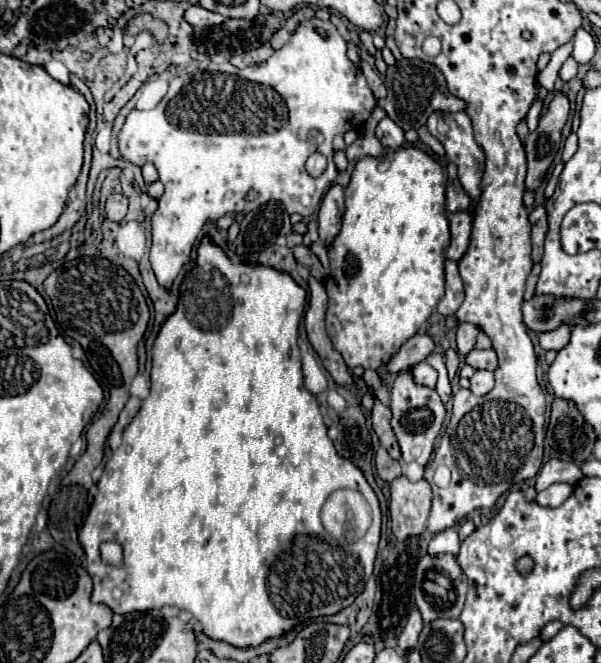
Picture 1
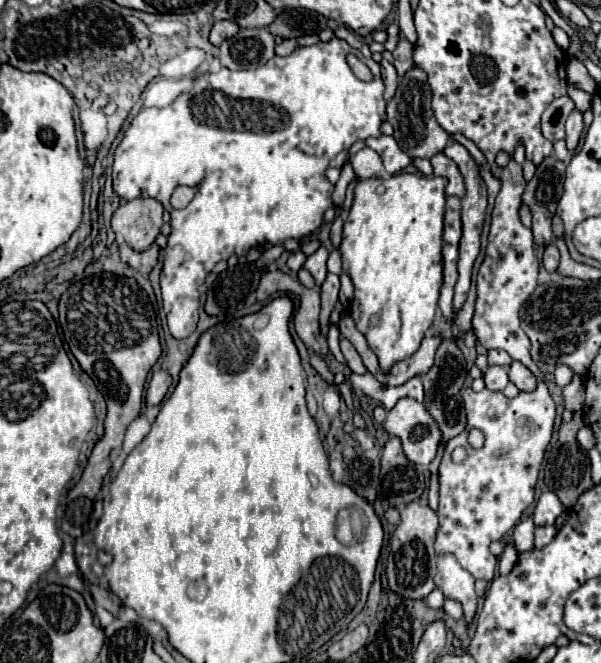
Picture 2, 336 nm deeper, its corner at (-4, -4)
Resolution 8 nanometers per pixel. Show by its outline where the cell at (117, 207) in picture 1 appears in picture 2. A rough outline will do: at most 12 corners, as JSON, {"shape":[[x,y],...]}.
{"shape":[[155,198],[121,204],[115,234],[137,252],[161,234],[163,206]]}

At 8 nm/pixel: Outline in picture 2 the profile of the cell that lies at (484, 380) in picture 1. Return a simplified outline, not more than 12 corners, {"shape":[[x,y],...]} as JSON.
{"shape":[[489,366],[483,380],[489,390],[505,390],[507,368]]}

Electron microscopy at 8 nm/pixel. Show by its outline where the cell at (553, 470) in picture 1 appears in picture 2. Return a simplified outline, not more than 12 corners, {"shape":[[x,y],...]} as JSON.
{"shape":[[525,518],[513,530],[517,554],[533,548],[533,524]]}

